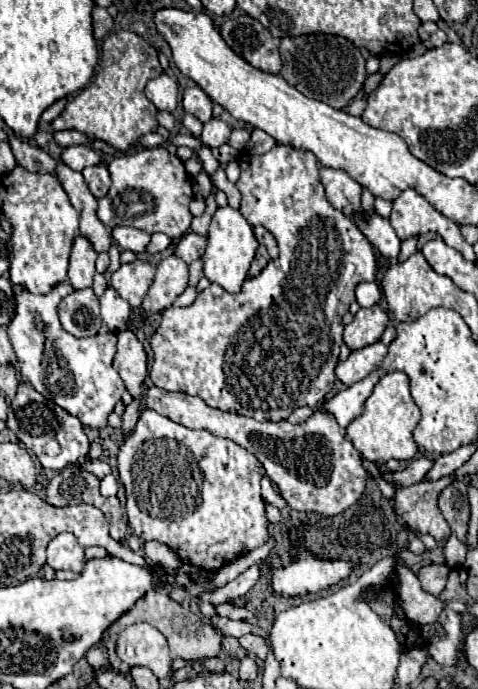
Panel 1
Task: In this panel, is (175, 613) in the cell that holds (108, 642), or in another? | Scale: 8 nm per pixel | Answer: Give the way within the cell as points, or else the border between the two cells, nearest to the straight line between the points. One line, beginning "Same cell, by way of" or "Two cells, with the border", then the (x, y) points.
Same cell, by way of (122, 622)

